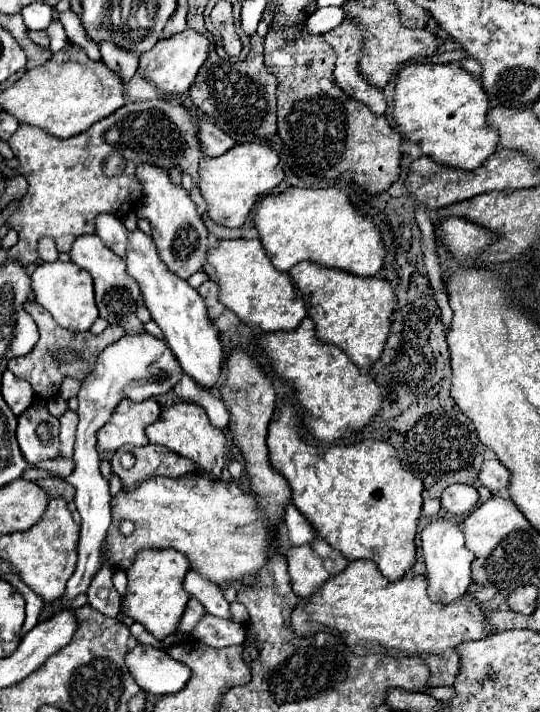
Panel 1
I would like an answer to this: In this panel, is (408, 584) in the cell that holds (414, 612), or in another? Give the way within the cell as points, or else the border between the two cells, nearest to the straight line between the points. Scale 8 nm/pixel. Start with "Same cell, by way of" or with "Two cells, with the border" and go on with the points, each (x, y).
Same cell, by way of (415, 597)

